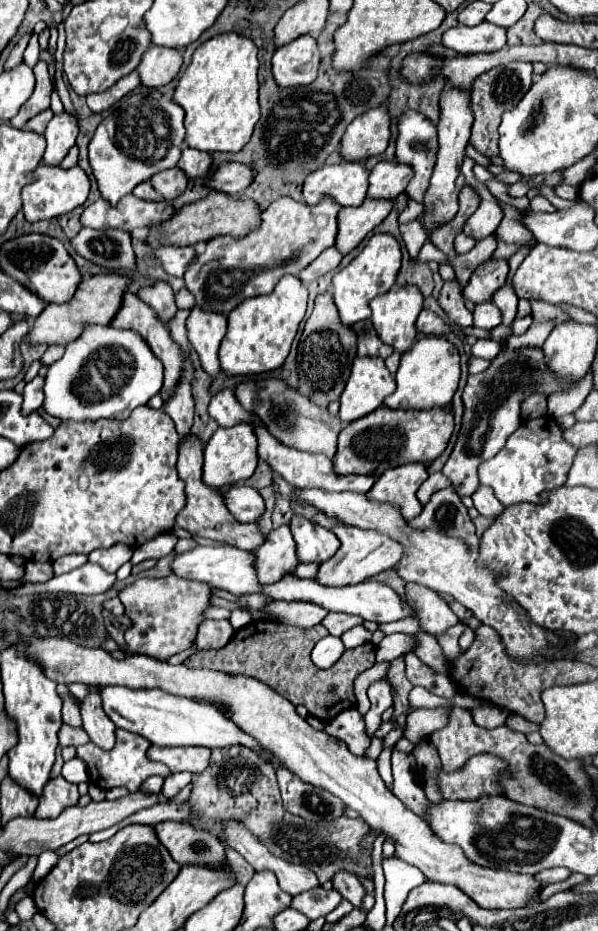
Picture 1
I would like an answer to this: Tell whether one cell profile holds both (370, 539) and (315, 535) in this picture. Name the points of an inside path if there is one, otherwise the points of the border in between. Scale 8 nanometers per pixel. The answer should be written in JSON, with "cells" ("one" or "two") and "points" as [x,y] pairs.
{"cells":"two","points":[[295,515],[307,518],[310,522],[332,530],[341,542],[341,546],[336,554],[319,565]]}

